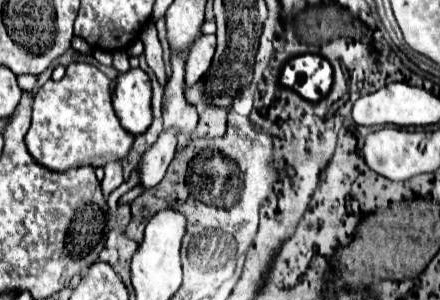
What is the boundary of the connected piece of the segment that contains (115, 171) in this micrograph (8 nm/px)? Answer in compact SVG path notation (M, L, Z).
M115 160L105 164L103 168L105 168L105 178L101 182L101 188L103 188L103 194L107 196L123 184L123 166L121 166L121 160Z

